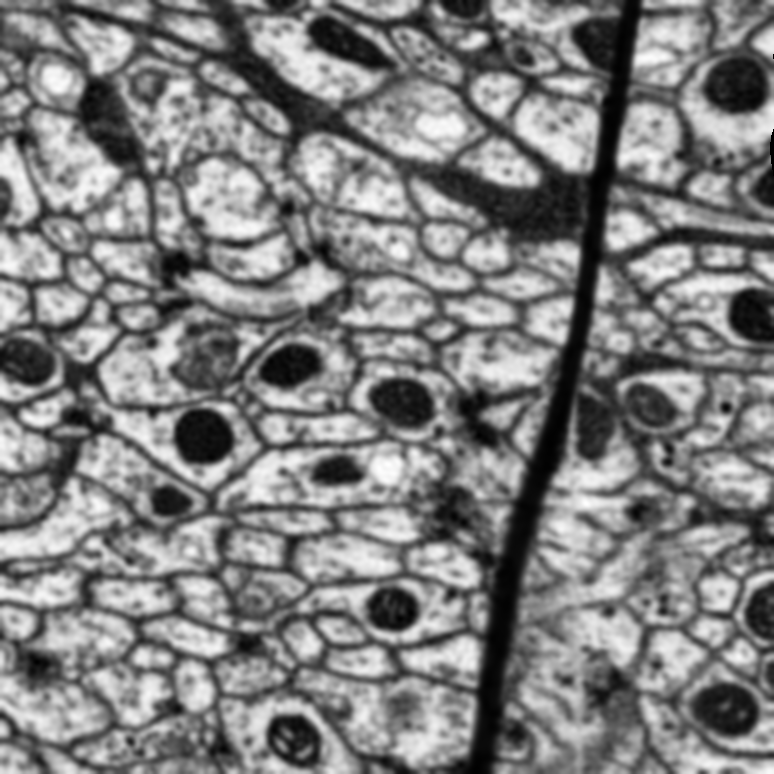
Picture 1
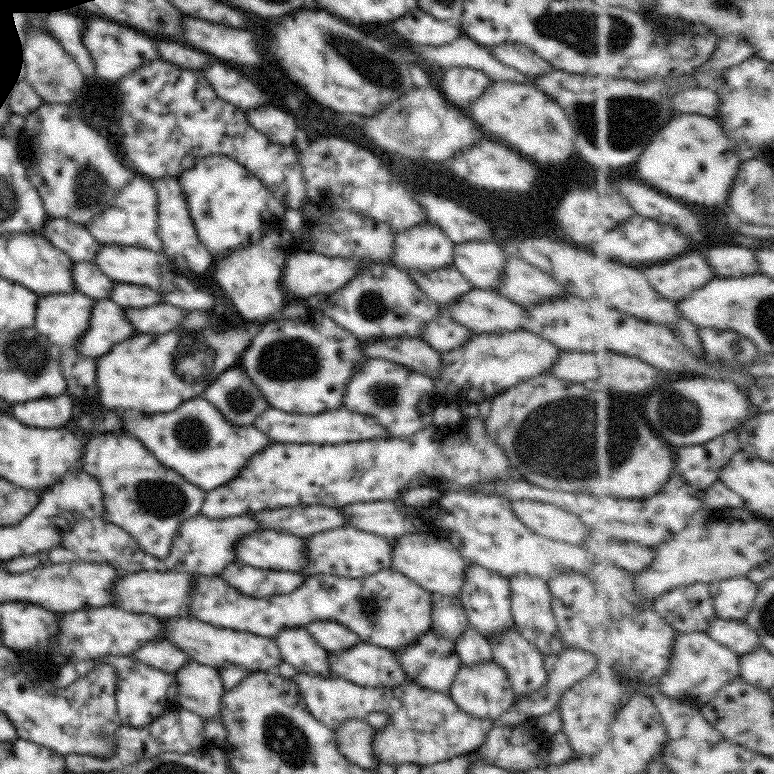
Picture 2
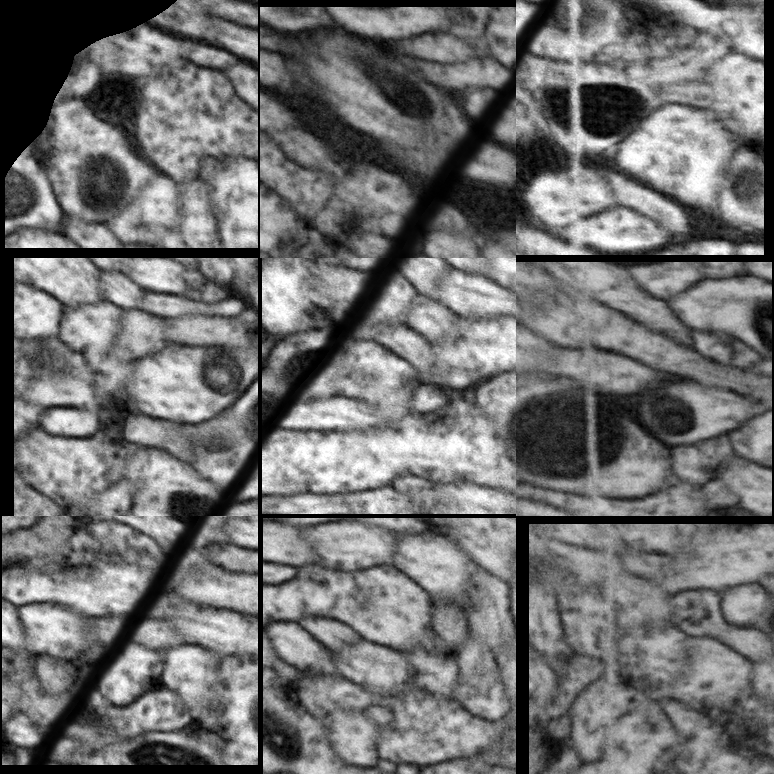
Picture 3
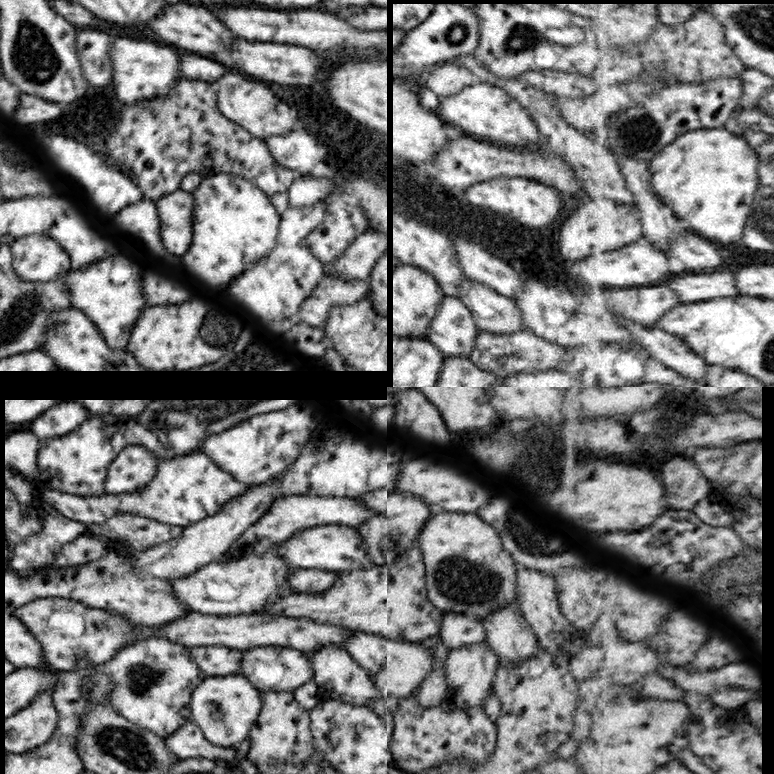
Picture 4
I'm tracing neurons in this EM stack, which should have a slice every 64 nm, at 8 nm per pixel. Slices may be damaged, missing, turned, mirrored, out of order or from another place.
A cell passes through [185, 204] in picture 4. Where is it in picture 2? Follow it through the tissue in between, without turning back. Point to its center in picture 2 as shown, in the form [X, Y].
[179, 243]

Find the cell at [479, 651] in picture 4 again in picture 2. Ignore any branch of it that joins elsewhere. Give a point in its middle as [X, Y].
[472, 649]

